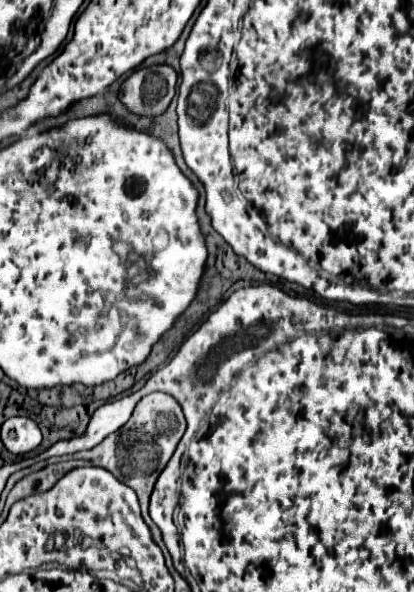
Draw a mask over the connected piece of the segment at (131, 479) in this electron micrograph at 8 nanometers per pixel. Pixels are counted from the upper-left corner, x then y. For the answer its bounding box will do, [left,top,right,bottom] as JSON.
[84,393,186,519]

